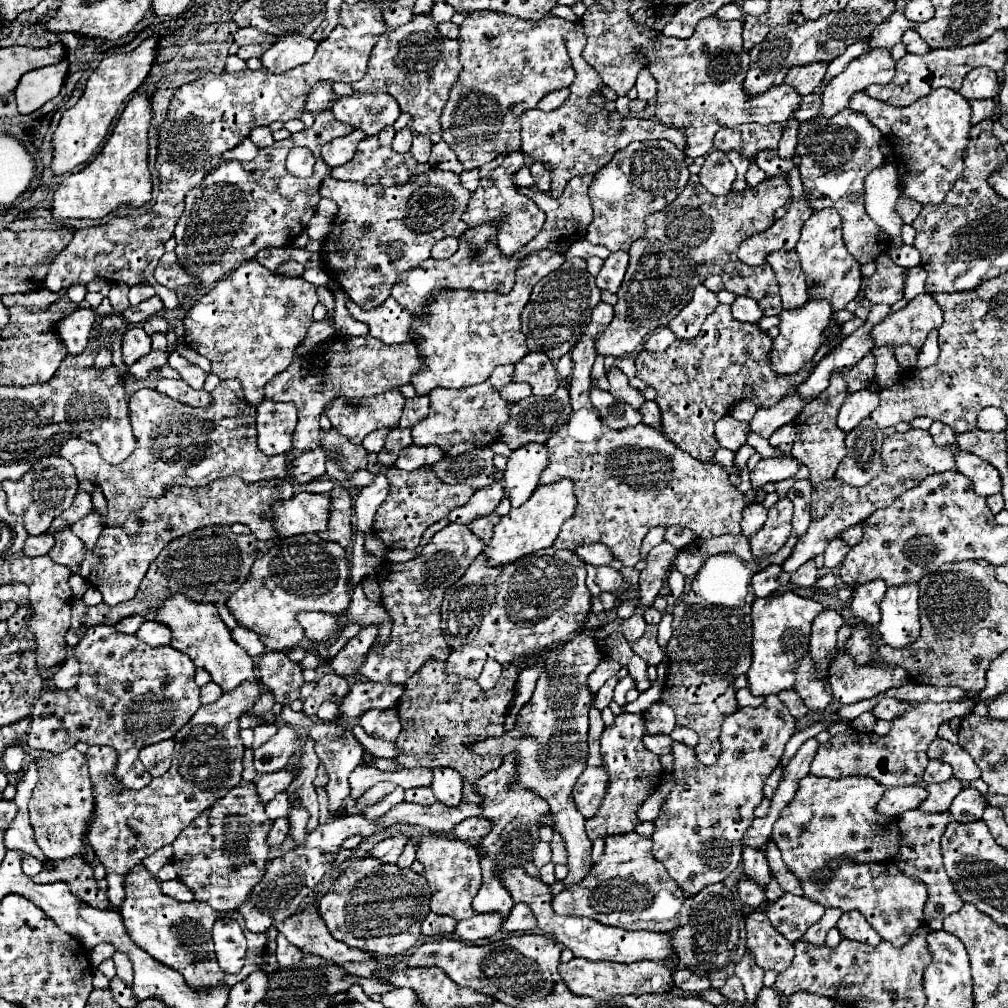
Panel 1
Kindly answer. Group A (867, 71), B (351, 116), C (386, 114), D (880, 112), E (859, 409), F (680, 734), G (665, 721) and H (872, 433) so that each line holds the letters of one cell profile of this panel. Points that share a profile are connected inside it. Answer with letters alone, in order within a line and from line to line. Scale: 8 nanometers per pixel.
A
B C
D
E
F
G
H

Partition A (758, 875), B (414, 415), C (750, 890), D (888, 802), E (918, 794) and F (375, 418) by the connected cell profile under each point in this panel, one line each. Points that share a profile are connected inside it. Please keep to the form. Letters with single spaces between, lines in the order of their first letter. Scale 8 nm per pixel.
A
B
C
D E
F

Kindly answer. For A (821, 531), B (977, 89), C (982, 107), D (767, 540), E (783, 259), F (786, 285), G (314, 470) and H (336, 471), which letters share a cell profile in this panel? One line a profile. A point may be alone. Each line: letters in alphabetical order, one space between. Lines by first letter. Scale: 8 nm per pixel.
A
B
C
D
E F
G
H

